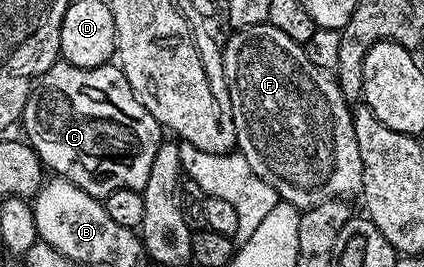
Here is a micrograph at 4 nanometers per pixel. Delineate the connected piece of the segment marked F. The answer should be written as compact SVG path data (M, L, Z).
M268 23L256 25L246 29L238 29L230 34L229 42L224 42L221 55L223 81L225 77L224 84L227 86L227 109L232 114L235 123L236 148L247 159L247 163L251 163L251 171L255 171L255 175L259 175L259 179L263 179L263 183L271 183L271 187L275 187L278 198L291 203L298 211L310 209L324 201L353 199L353 196L356 198L363 187L363 163L359 159L359 143L353 126L351 105L345 100L336 80L326 70L315 67L315 63L311 63L311 59L307 59L303 45L295 43L295 39L283 35L283 31L279 31L274 25Z

